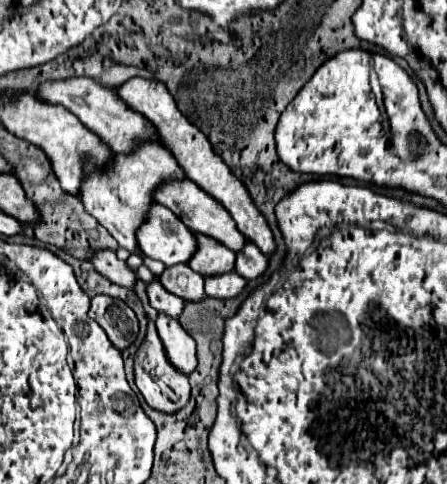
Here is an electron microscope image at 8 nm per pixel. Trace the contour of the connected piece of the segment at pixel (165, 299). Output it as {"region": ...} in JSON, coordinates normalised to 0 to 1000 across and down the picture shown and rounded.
{"region":[[[347,583],[347,587],[329,587],[329,607],[333,607],[333,624],[338,624],[338,632],[342,632],[351,645],[374,649],[378,657],[391,657],[391,661],[396,661],[400,649],[409,645],[414,624],[409,624],[400,612],[378,607],[356,583]]]}

